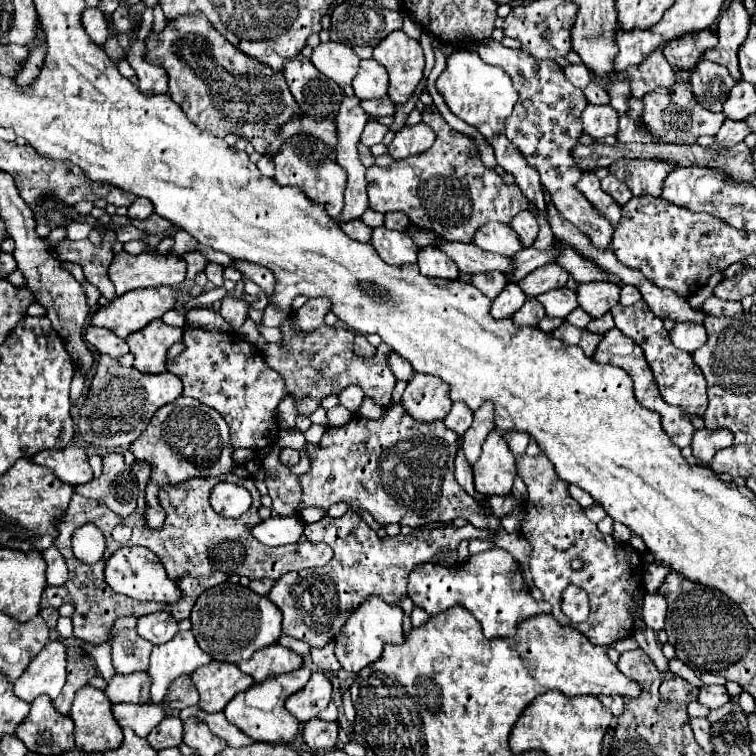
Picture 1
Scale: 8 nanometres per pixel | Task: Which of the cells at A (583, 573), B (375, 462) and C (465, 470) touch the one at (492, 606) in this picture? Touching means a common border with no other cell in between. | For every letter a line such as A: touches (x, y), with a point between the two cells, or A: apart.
A: touches (549, 604)
B: touches (509, 554)
C: apart

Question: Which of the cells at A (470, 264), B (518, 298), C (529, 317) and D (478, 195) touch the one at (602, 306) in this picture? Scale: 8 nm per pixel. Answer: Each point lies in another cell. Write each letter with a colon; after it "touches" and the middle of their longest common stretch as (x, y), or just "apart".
A: apart
B: apart
C: apart
D: apart

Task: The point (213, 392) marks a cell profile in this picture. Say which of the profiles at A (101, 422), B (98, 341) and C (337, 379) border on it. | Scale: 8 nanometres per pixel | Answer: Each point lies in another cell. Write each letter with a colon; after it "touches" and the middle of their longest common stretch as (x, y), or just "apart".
A: touches (179, 378)
B: apart
C: touches (276, 371)

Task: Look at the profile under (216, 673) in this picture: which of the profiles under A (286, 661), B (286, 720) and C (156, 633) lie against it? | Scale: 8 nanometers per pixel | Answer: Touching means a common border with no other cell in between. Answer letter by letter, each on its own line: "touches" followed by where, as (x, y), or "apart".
A: touches (246, 673)
B: touches (235, 695)
C: apart

